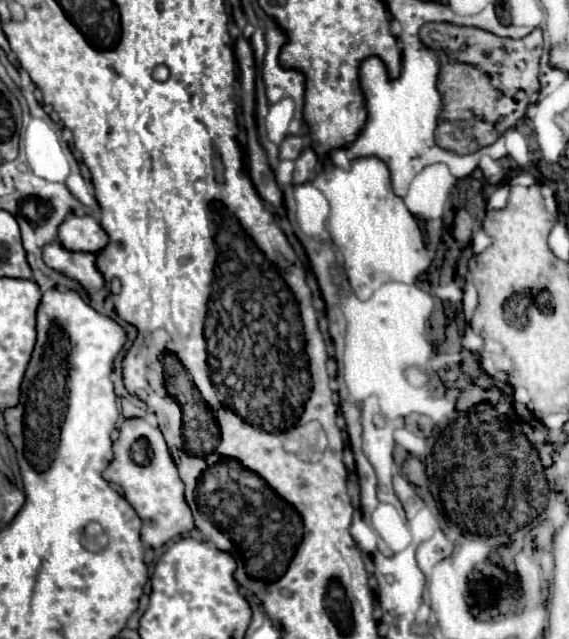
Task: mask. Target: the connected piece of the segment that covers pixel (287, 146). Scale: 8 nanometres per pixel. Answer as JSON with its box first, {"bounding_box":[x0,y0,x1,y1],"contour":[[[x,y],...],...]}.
{"bounding_box":[279,137,303,161],"contour":[[[285,137],[285,141],[281,143],[281,147],[279,147],[279,159],[281,161],[287,161],[287,159],[291,159],[291,161],[295,161],[299,155],[301,155],[301,151],[303,151],[303,139],[301,137]]]}

